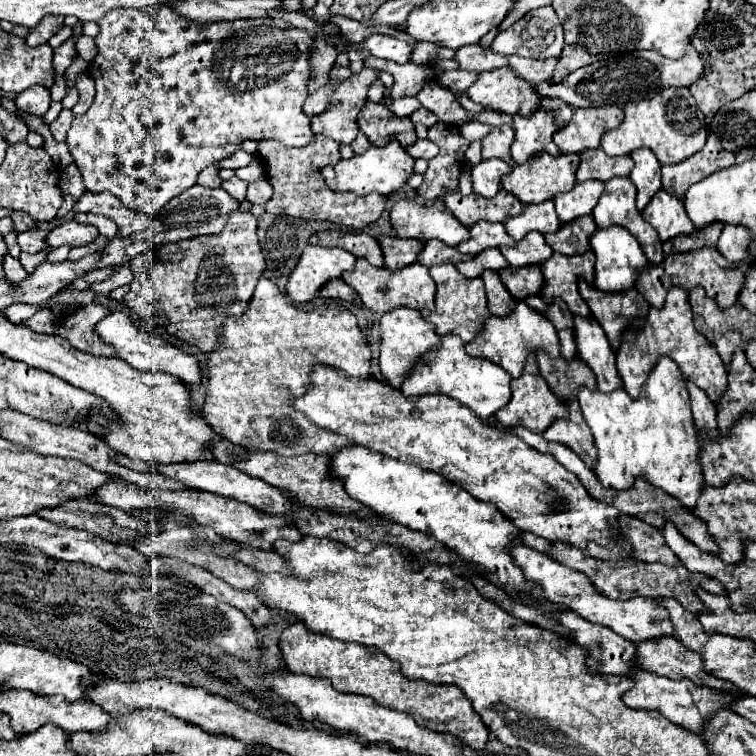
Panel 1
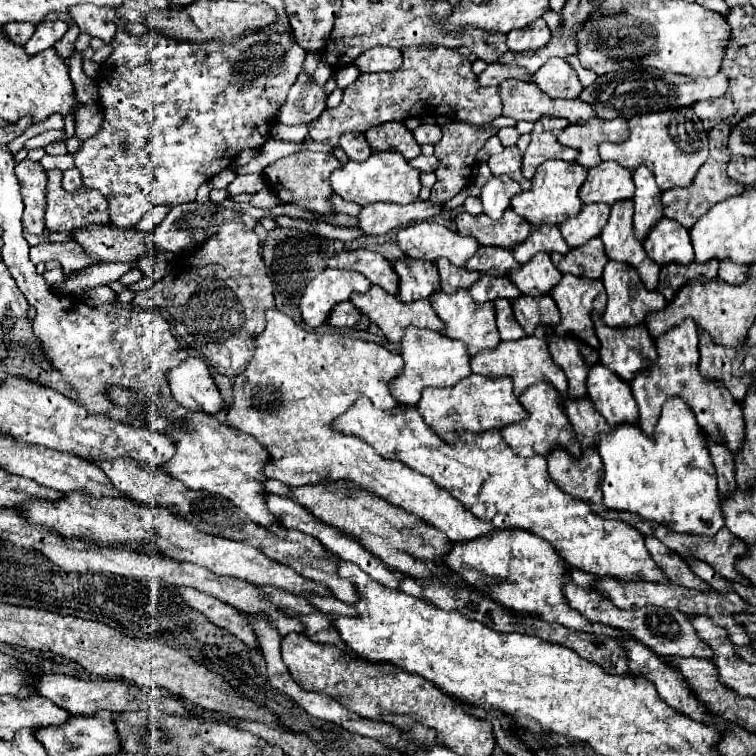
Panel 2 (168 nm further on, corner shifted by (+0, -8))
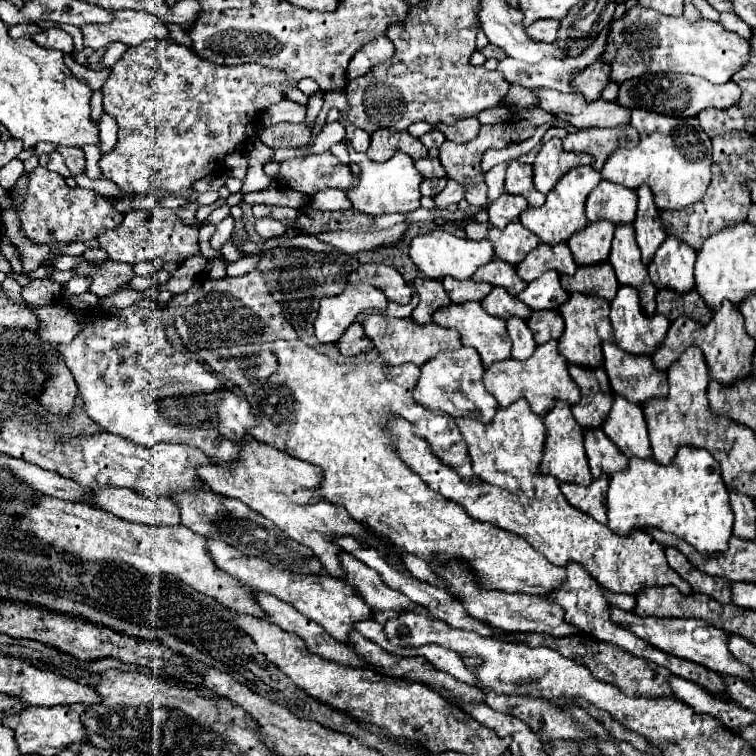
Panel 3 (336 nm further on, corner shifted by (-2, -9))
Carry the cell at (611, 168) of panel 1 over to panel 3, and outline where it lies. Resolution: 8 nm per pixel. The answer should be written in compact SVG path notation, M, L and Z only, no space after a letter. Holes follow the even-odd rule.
M602 180L586 200L586 218L590 222L610 220L614 224L634 222L638 196L636 190Z

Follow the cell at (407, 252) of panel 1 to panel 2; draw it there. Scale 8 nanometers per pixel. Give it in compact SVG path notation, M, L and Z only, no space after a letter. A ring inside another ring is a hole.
M418 259L394 261L394 271L400 277L400 299L404 303L428 299L432 293L440 291L438 269L430 261Z

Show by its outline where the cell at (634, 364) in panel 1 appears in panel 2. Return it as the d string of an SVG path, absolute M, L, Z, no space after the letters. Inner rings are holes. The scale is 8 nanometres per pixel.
M686 319L682 325L672 327L662 337L658 337L656 349L658 349L656 365L646 373L636 375L636 379L630 383L632 395L634 395L638 409L640 409L642 431L648 437L652 437L654 425L658 423L658 417L660 417L660 411L662 411L662 405L666 403L666 399L680 397L696 415L700 429L712 441L726 445L734 453L734 449L738 449L738 445L742 445L742 429L744 429L742 407L734 401L734 397L730 397L730 393L726 393L724 385L706 381L700 375L700 371L698 371L698 359L700 359L700 355L698 355L698 327L696 327L696 323Z

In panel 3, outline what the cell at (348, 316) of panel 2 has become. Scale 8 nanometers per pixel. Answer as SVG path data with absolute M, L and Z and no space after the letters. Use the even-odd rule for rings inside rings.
M354 322L354 324L340 336L340 340L336 342L336 346L340 348L340 352L342 352L344 356L356 356L356 354L362 354L362 352L368 352L368 350L374 348L372 342L366 338L364 328L362 328L358 322Z

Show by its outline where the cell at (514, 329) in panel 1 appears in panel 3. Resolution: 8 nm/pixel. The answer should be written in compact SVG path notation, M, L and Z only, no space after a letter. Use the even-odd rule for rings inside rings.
M550 340L542 346L536 346L534 354L528 360L508 358L502 362L494 362L484 372L484 386L498 400L498 406L508 406L516 398L528 396L528 404L536 414L548 412L548 408L552 408L552 402L556 402L556 400L564 400L568 404L580 400L580 390L568 374L568 362L558 352L556 340Z

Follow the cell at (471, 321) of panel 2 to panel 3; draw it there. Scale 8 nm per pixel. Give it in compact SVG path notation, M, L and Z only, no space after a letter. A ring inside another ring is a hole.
M466 302L466 304L450 304L450 306L444 306L444 308L440 308L440 310L436 310L432 314L432 320L436 324L440 324L440 326L458 330L460 332L460 338L462 338L462 344L464 346L472 346L472 348L478 350L484 368L488 368L496 360L510 358L512 344L510 344L510 338L506 336L506 320L496 318L496 316L490 316L480 306L480 302Z

